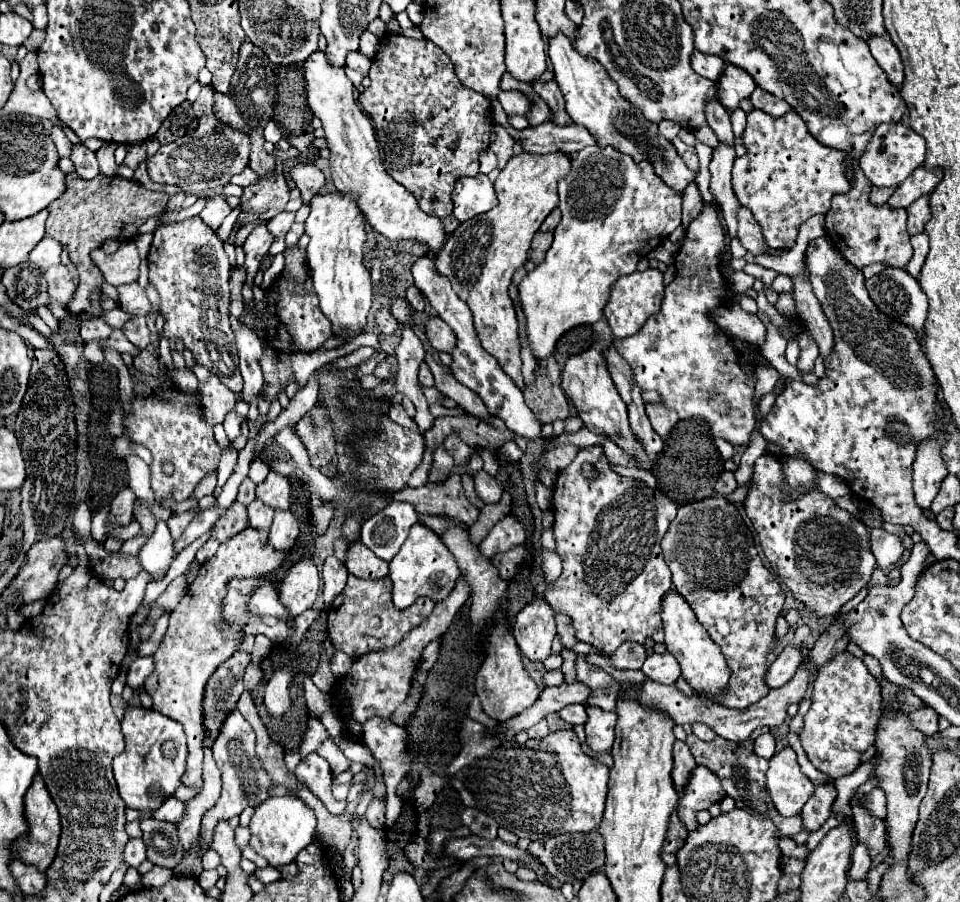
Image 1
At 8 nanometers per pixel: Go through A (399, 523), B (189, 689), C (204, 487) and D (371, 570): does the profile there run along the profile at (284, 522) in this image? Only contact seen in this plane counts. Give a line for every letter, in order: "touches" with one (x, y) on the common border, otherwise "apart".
A: apart
B: touches (272, 545)
C: apart
D: apart

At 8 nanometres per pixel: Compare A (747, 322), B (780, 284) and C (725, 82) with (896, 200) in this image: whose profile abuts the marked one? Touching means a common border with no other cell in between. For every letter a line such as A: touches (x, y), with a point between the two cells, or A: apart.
A: apart
B: apart
C: apart

